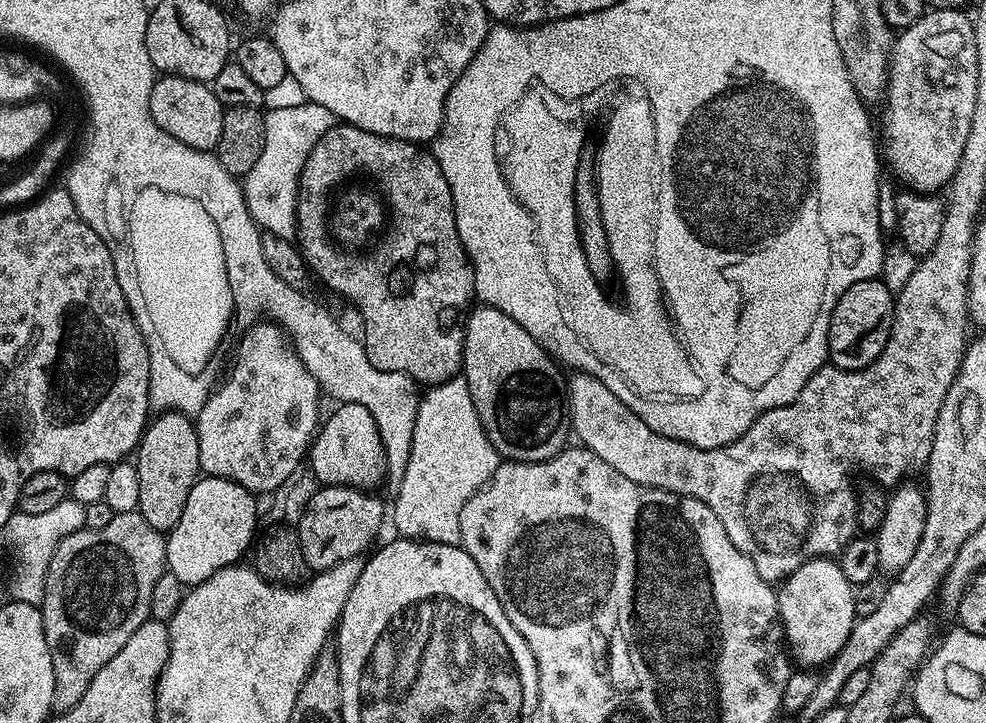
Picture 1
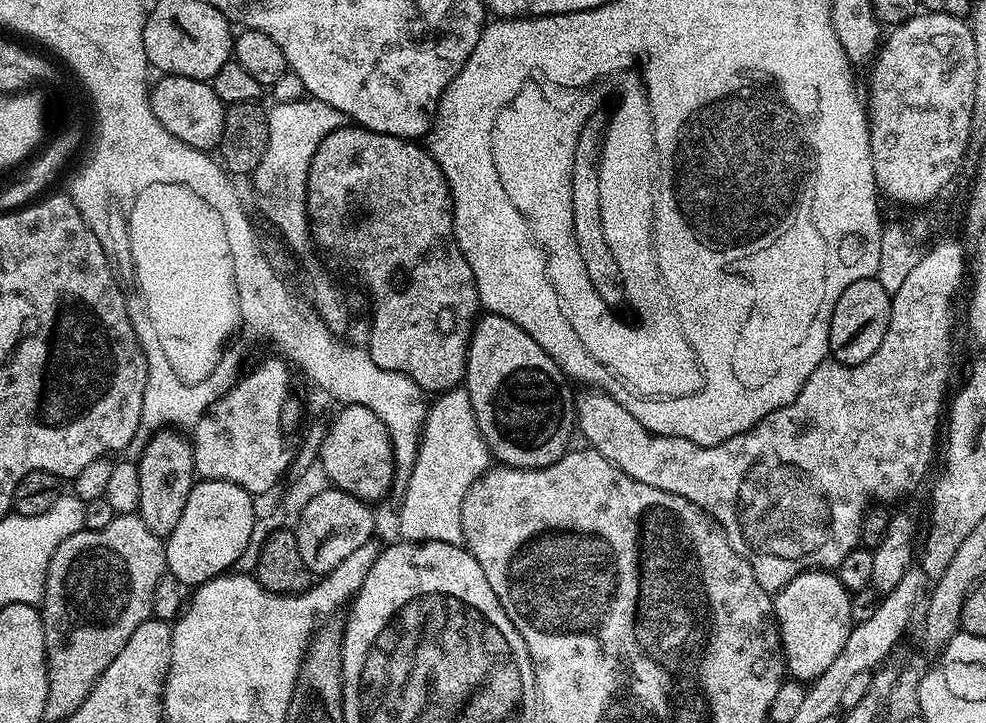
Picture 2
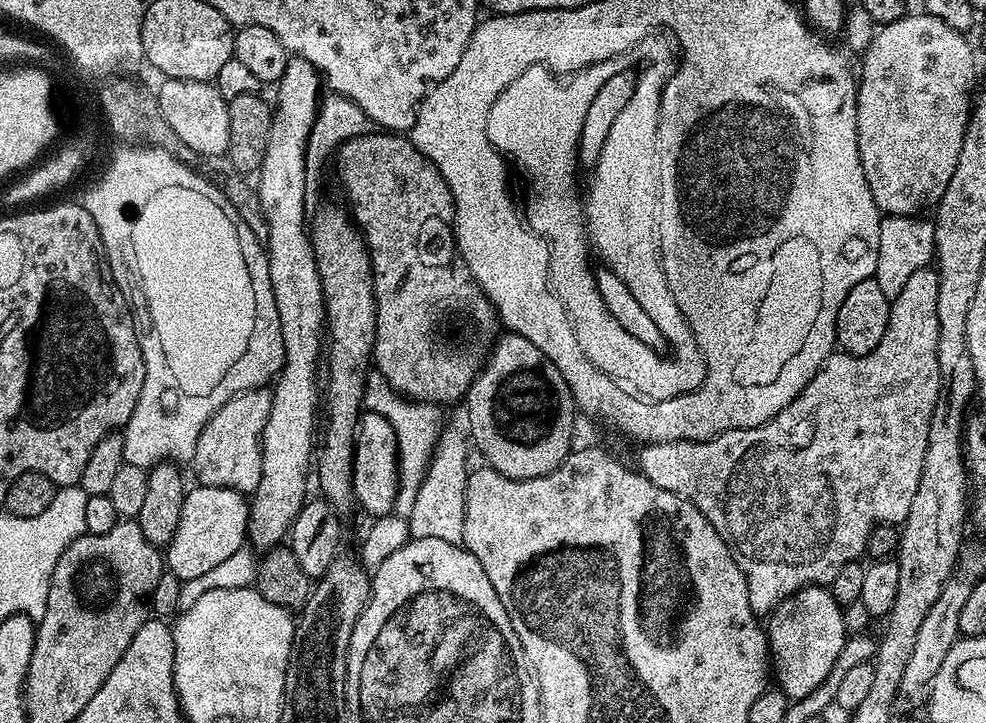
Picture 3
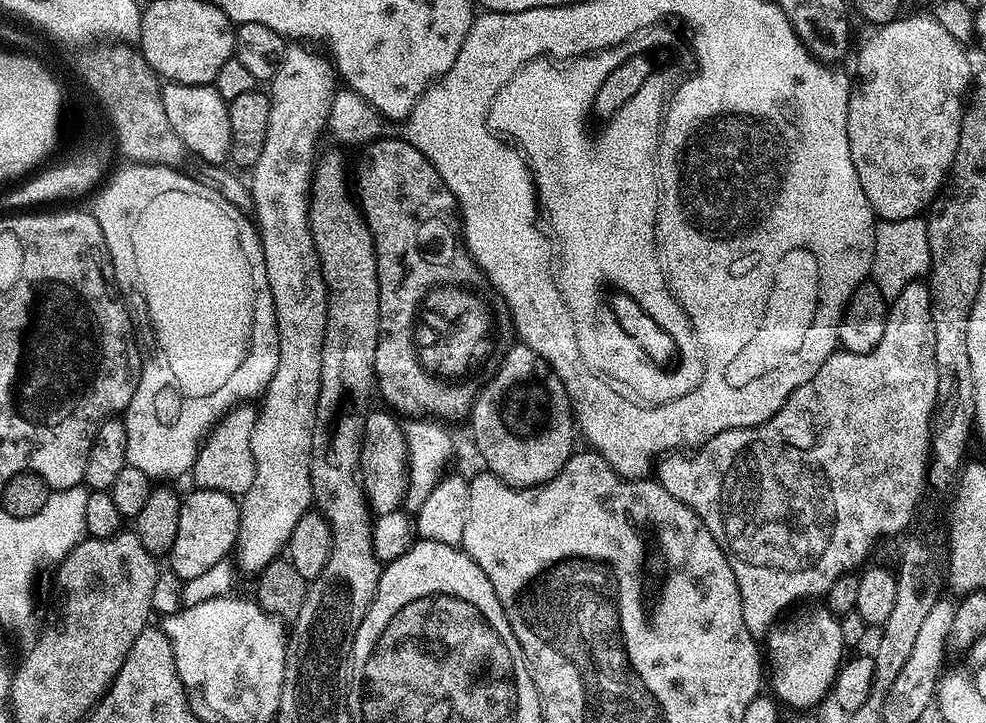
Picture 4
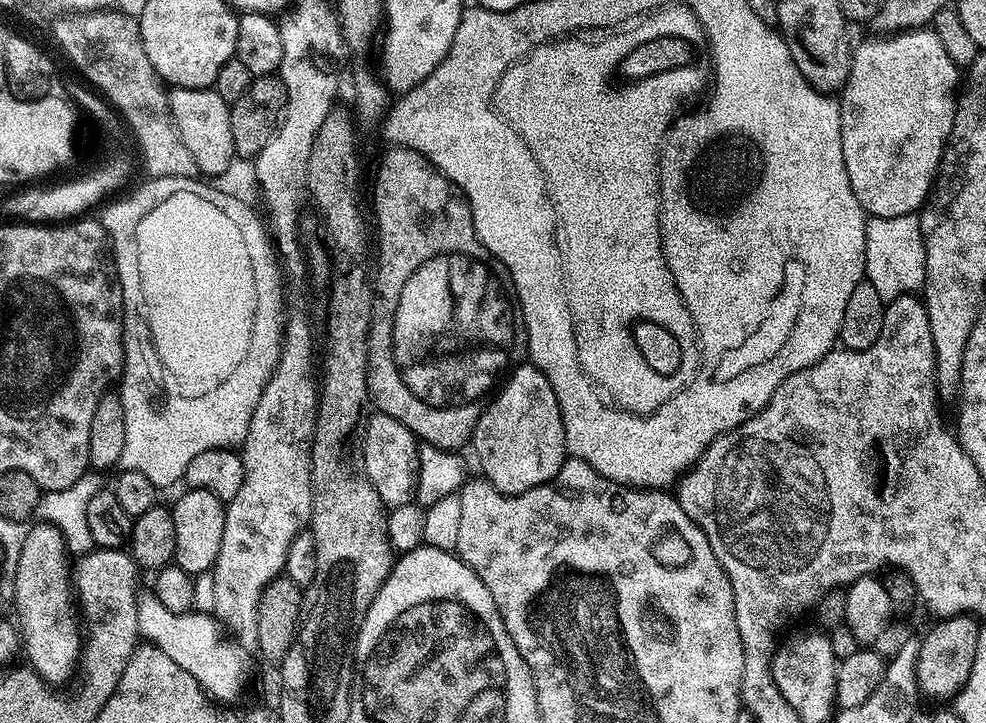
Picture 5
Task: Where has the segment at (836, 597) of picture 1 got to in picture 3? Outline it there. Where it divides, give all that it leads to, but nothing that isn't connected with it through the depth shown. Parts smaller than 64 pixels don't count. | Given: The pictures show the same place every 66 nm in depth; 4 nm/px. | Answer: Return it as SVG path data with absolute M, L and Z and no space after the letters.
M813 586L786 597L767 620L770 664L780 691L792 702L814 694L826 682L834 662L838 662L838 654L844 649L846 633L840 605L827 587Z

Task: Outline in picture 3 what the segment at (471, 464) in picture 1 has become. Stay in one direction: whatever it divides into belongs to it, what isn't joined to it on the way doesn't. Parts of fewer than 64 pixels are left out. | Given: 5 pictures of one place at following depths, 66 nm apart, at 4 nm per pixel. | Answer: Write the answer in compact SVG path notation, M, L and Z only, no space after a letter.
M445 427L439 433L435 452L431 456L421 489L418 490L418 496L414 501L413 513L407 518L408 531L415 539L439 538L441 542L463 545L464 523L466 522L464 499L466 498L466 486L468 485L468 473L470 471L470 463L468 464L468 448L470 452L470 444L466 436L465 440L463 434L456 428L446 429Z

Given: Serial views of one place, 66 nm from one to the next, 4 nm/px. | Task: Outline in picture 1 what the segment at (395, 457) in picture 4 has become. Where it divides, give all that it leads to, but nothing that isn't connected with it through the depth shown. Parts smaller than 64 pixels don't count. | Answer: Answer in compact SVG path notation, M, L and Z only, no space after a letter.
M341 403L336 406L332 412L332 417L327 420L328 417L319 425L310 445L310 451L306 456L307 463L312 463L311 475L324 486L344 484L348 488L375 489L375 484L378 483L379 485L385 479L387 460L382 438L379 436L379 428L375 425L373 415L364 406Z

